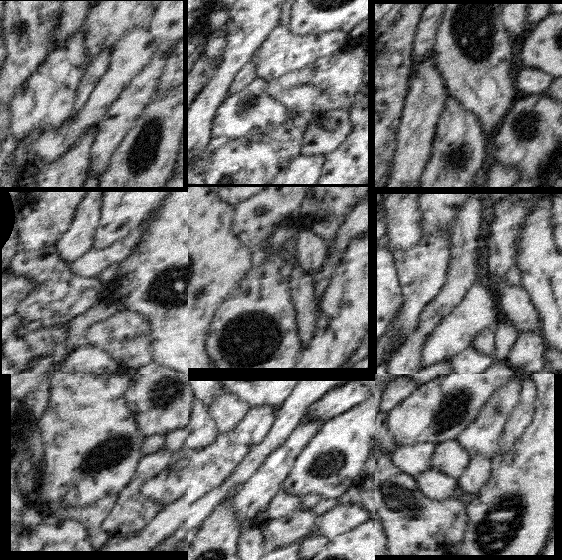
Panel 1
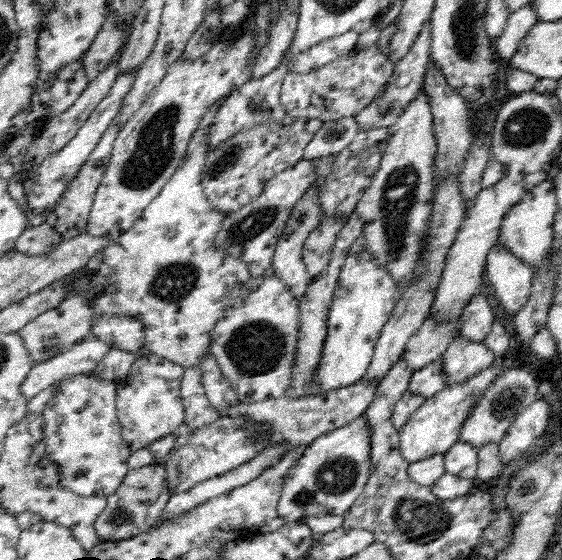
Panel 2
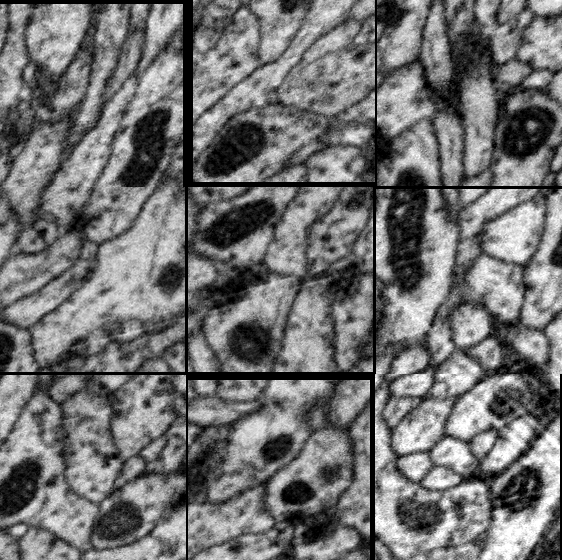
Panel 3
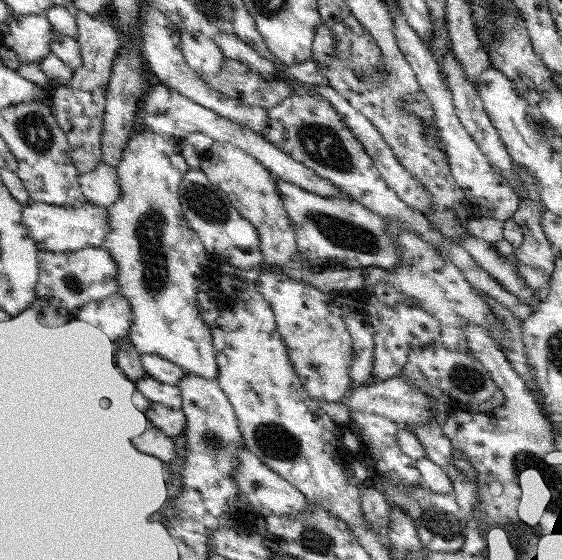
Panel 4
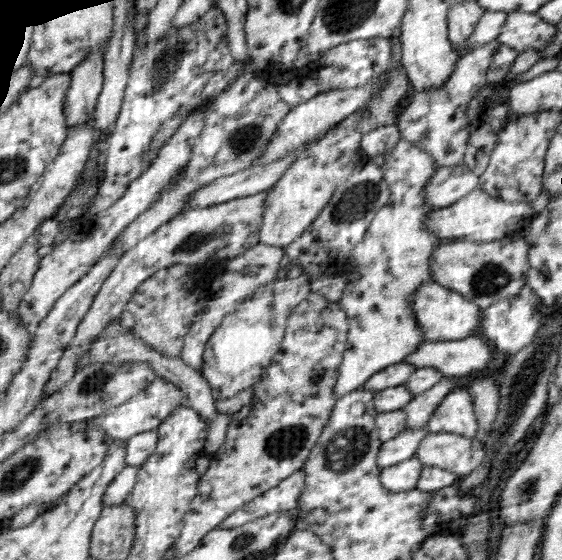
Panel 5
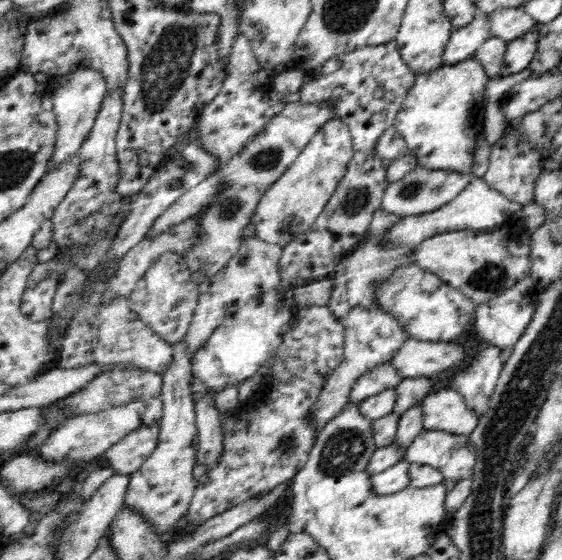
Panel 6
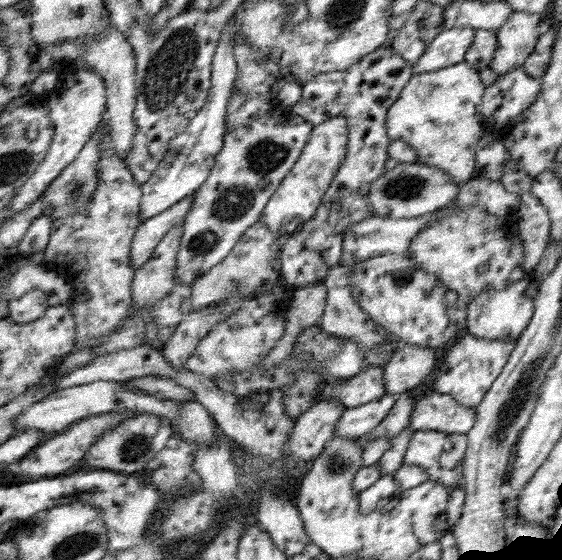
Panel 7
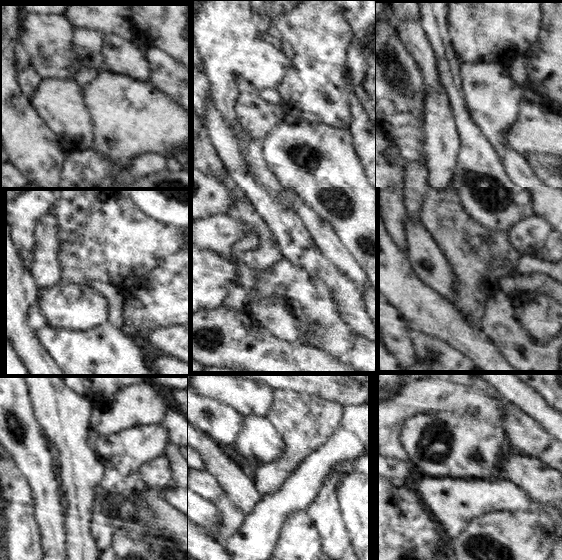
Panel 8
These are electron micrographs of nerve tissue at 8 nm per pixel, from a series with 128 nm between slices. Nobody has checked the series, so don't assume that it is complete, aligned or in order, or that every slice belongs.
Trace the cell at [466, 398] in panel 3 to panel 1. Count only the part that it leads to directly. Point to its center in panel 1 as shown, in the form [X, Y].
[484, 437]

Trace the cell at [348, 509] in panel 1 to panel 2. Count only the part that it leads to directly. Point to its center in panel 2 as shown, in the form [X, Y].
[333, 547]

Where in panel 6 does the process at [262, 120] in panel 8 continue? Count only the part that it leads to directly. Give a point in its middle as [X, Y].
[367, 92]

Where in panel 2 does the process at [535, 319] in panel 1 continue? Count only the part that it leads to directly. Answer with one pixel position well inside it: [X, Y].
[512, 280]

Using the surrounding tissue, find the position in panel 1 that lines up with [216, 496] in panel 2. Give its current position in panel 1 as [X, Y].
[218, 498]

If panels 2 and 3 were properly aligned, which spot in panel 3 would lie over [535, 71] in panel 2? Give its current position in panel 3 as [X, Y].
[540, 68]

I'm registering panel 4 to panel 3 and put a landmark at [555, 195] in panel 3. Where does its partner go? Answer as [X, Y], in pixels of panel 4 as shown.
[7, 193]

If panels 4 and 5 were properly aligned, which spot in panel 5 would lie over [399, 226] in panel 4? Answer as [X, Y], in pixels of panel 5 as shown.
[162, 226]

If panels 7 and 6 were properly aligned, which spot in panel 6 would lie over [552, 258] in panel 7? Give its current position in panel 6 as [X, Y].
[547, 258]

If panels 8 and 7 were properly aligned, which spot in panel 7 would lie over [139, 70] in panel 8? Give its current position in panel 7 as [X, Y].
[419, 67]

